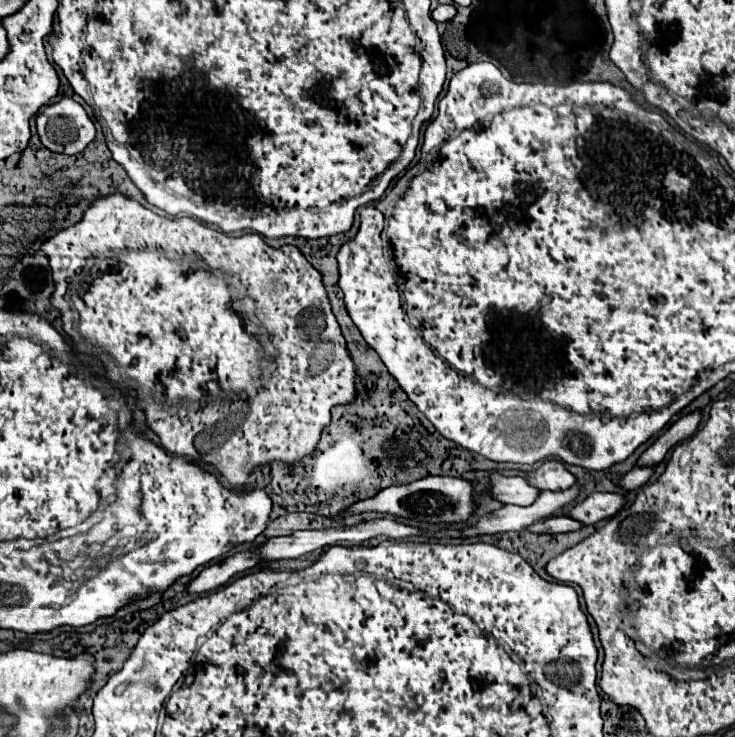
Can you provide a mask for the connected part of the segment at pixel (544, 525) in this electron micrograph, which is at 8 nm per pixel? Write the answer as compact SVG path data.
M553 515L553 517L539 521L527 529L535 531L535 533L569 533L569 531L577 531L581 527L585 527L585 525L569 515Z

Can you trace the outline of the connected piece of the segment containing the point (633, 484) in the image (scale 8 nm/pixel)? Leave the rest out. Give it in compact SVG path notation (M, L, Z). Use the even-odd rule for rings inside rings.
M635 467L635 469L631 469L631 471L621 479L623 489L627 489L627 491L641 489L643 485L649 483L649 477L653 475L653 471L655 471L655 467Z

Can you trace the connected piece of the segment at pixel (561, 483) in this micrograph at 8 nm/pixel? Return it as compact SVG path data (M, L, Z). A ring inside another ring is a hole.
M557 459L545 461L537 471L531 471L527 477L541 491L545 491L545 489L553 489L553 491L555 489L567 489L577 481L575 475L567 469L567 465L563 461L557 461Z

